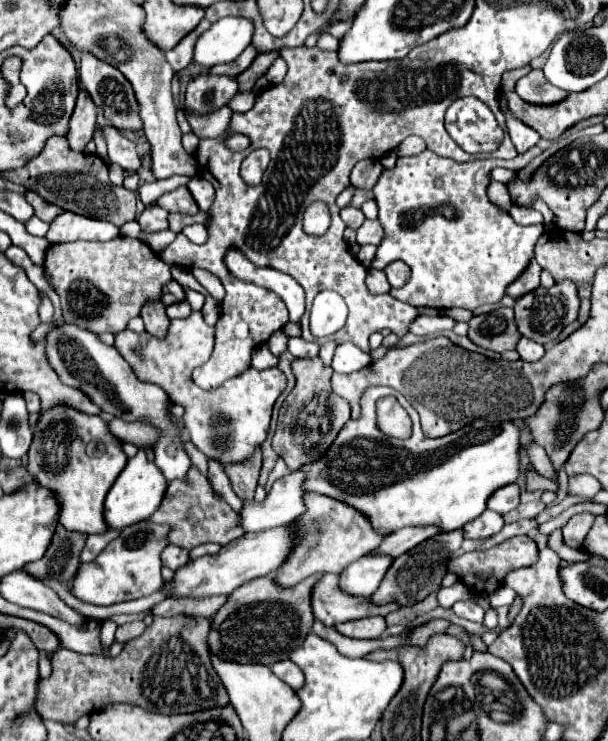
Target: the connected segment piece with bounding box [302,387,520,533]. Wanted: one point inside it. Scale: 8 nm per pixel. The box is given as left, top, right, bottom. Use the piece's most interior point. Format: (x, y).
(448, 481)

